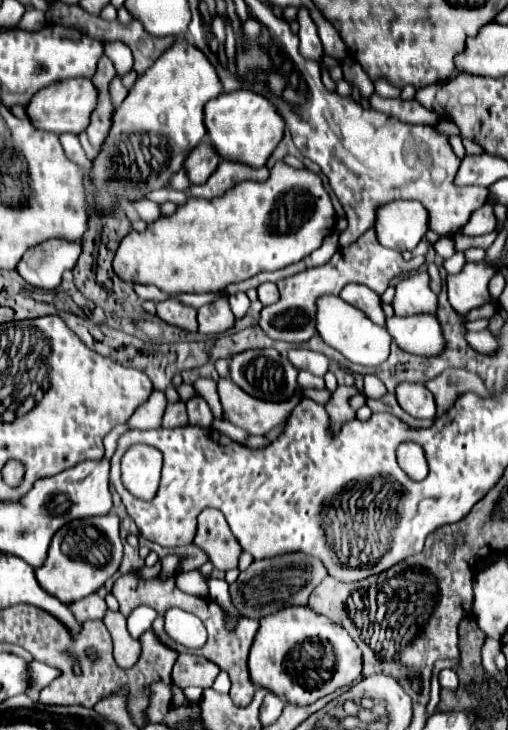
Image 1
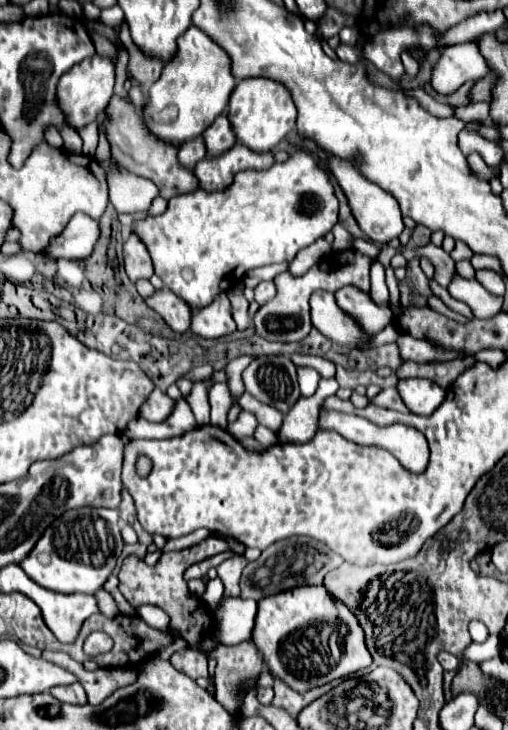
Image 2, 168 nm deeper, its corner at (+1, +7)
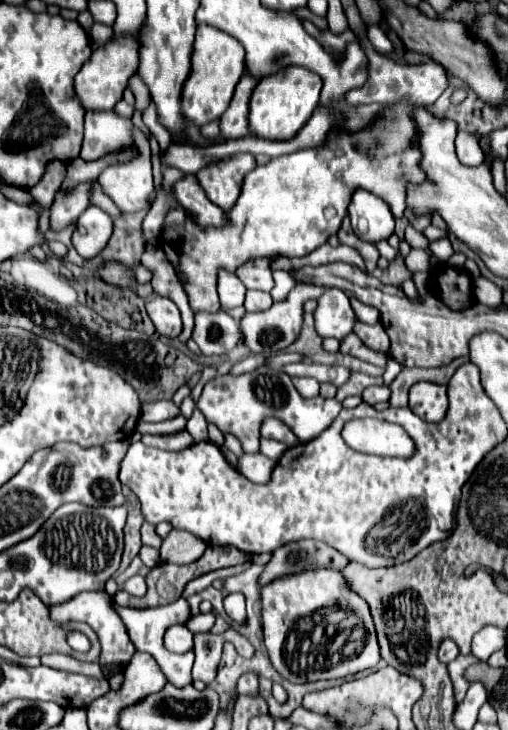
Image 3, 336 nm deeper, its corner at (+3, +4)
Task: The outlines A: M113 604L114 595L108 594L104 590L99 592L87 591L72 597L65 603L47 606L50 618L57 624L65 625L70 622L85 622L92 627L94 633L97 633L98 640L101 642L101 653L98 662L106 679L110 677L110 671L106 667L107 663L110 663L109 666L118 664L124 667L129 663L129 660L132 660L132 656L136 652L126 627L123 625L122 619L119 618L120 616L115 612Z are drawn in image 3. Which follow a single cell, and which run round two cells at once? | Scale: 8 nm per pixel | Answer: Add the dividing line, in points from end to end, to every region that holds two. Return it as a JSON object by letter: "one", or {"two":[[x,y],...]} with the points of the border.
{"A":"one"}

